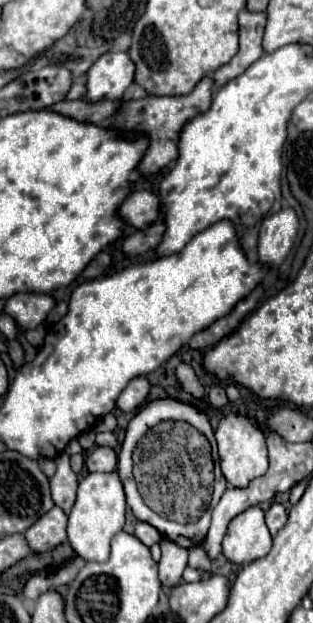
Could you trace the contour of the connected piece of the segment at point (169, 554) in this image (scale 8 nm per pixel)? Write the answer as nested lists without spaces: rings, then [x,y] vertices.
[[[163,539],[159,545],[161,545],[159,579],[165,587],[175,587],[181,581],[183,569],[187,567],[187,549],[179,547],[169,539]]]

